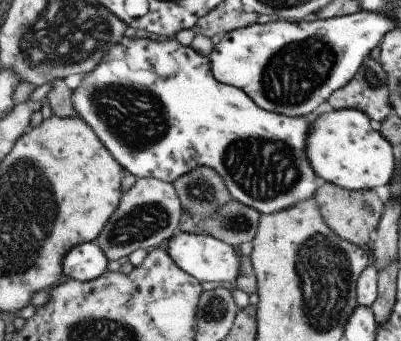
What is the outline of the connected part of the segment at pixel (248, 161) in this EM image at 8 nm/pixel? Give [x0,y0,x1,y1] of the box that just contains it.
[71,36,314,214]

